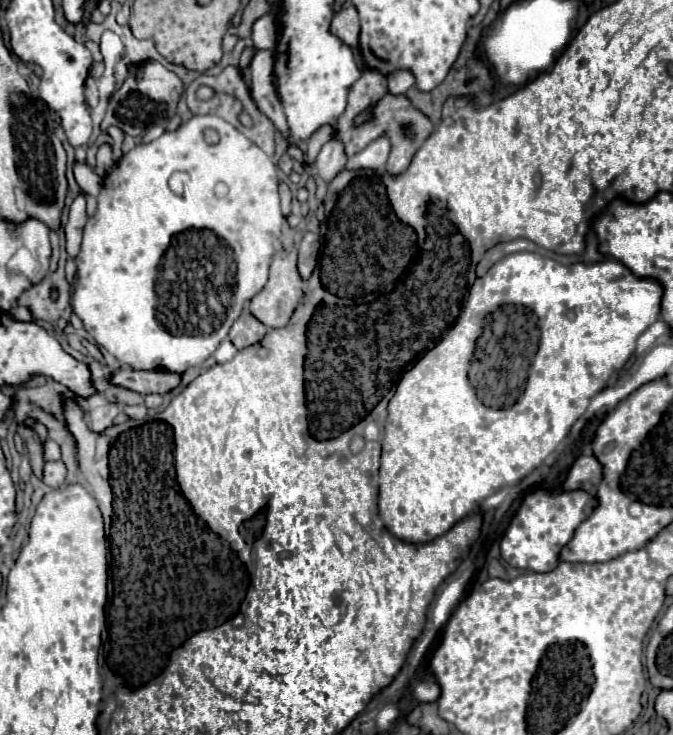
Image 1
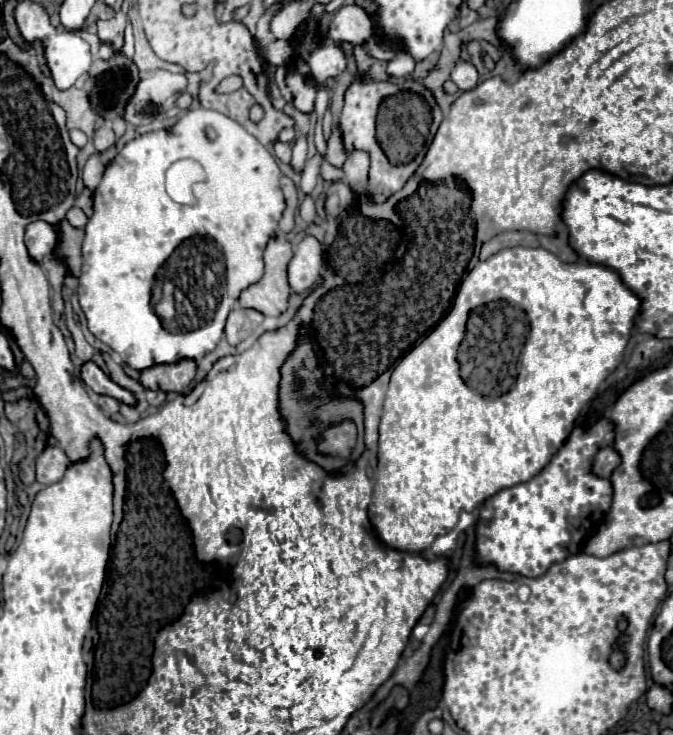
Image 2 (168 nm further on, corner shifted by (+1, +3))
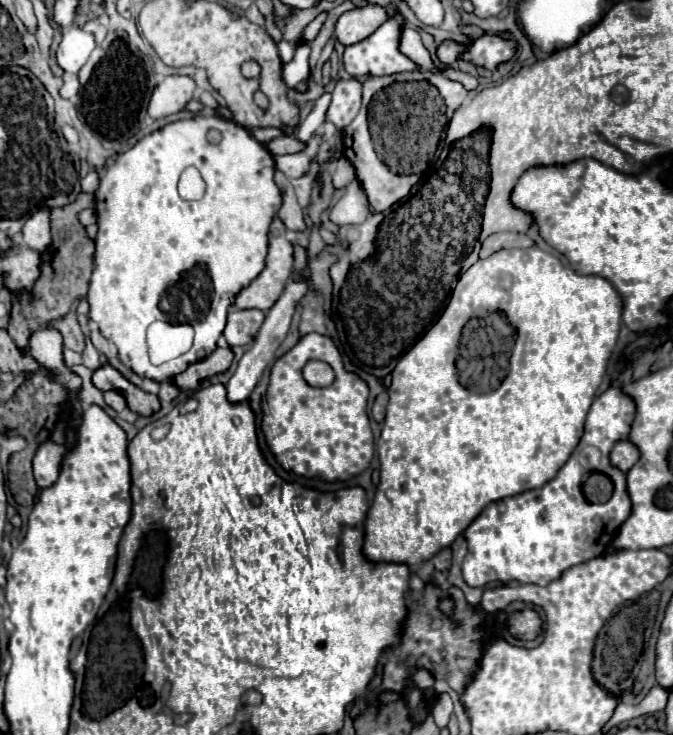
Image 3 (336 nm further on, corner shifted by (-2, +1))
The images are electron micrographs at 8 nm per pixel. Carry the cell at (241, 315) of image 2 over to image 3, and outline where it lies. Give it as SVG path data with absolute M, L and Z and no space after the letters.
M232 305L228 310L224 338L230 346L248 344L264 322L264 312L258 309L239 310Z

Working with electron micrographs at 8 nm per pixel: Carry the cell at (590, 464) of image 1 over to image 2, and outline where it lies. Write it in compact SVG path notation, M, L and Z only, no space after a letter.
M607 446L595 454L593 464L591 464L591 472L599 478L609 478L609 474L619 466L619 462L621 462L619 454L611 446Z

